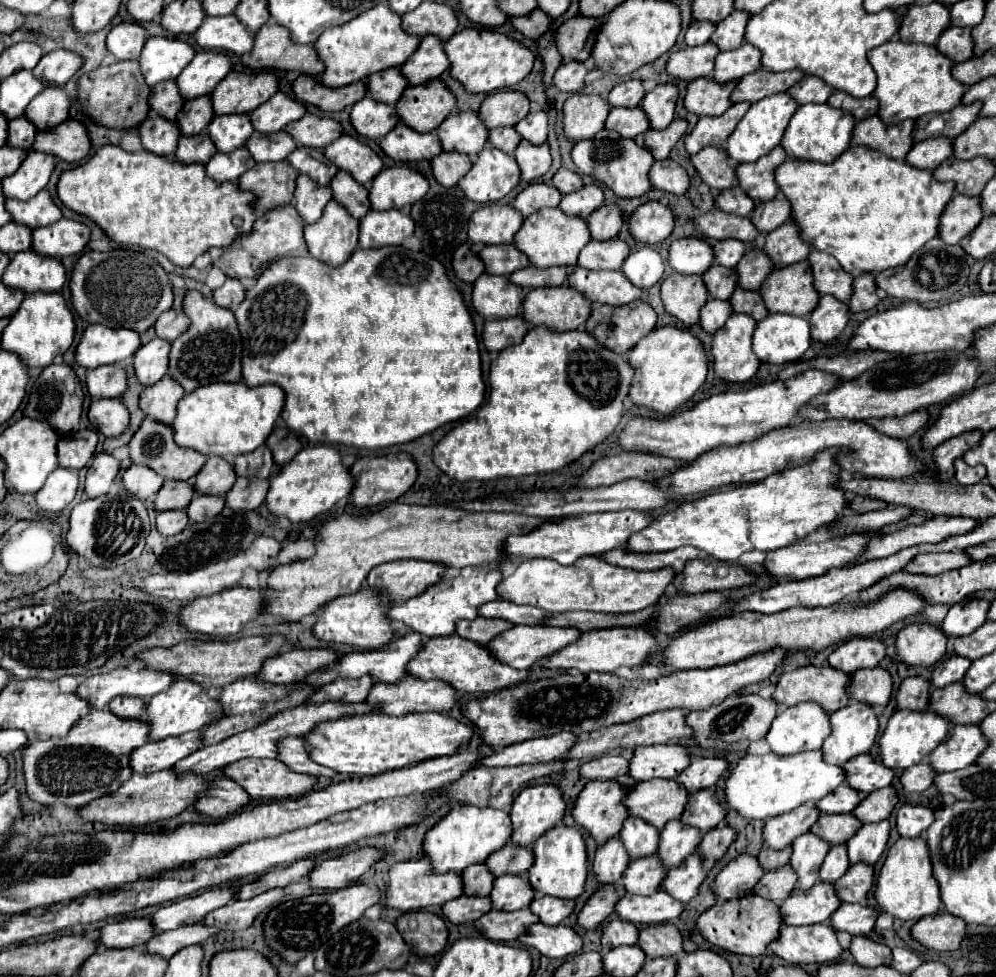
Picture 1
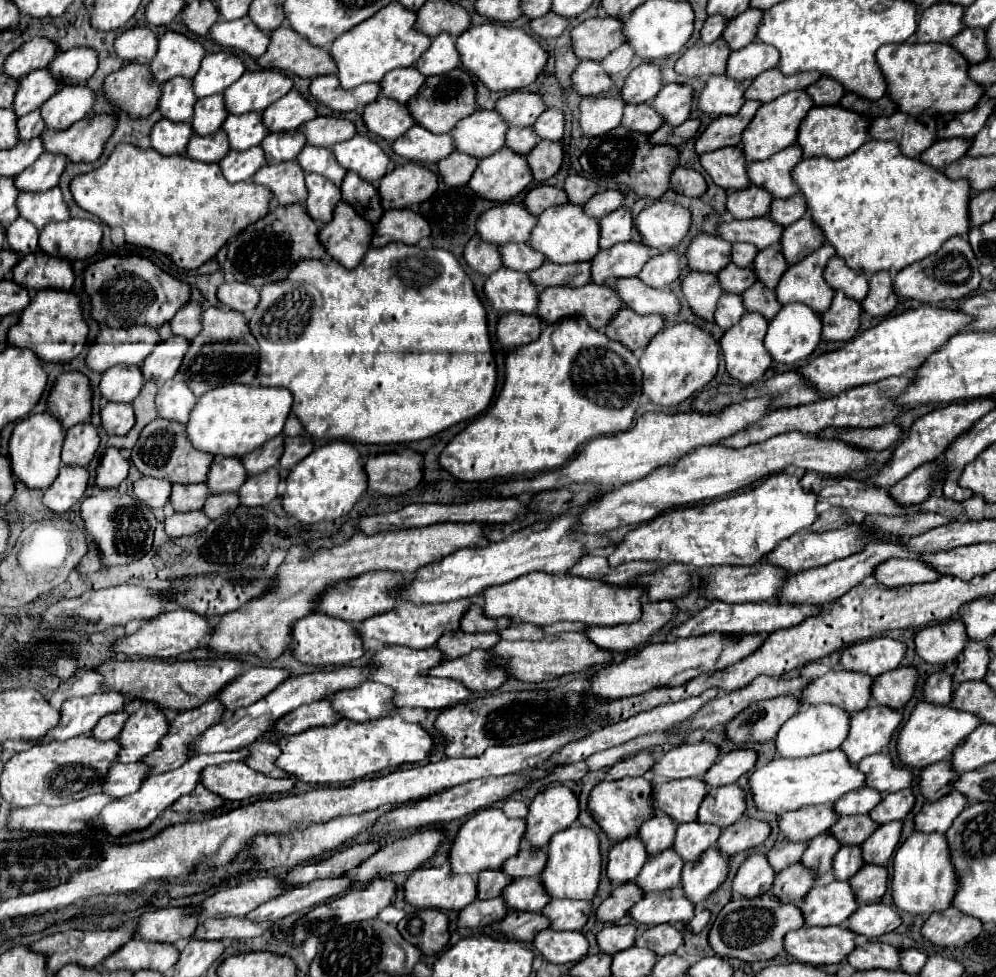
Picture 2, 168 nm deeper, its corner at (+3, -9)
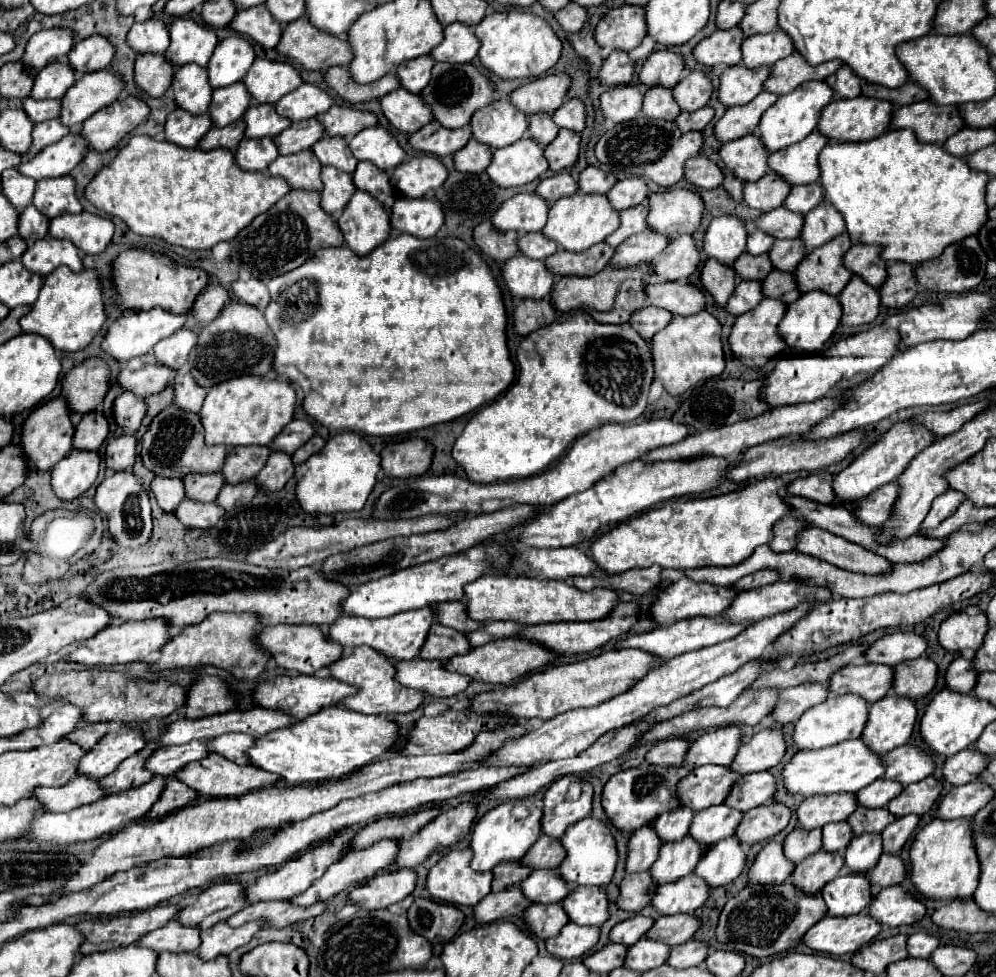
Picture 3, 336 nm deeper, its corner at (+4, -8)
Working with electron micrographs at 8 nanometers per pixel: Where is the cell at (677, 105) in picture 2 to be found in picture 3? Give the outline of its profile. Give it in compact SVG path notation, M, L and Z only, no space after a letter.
M702 71L688 73L674 89L672 97L682 111L696 111L708 103L712 95L712 83Z

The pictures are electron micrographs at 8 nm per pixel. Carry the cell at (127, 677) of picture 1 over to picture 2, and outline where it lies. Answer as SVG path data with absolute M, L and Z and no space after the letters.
M91 694L85 698L71 698L61 708L61 720L59 726L51 728L45 738L41 738L35 744L47 744L53 740L69 740L79 734L87 734L95 728L97 720L109 712L119 712L123 706L127 706L127 698L119 698L119 694Z

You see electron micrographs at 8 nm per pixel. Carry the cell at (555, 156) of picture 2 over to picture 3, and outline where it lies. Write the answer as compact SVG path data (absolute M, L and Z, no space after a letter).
M562 129L558 137L544 149L544 157L550 165L550 171L558 173L576 163L578 151L580 151L580 133Z

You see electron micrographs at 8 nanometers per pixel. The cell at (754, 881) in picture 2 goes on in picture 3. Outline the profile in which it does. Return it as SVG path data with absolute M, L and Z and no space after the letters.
M770 841L754 859L748 879L754 885L778 885L784 883L794 869L794 863L790 863L784 853L782 845Z

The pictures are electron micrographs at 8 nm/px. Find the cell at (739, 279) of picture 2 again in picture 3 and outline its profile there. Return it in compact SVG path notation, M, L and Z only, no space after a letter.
M742 253L732 267L740 279L748 279L748 281L750 279L764 281L766 275L772 271L772 263L768 259L768 253L762 253L758 257L754 257L750 253Z

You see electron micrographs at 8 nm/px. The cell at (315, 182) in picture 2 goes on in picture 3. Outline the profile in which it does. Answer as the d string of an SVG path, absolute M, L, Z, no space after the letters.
M322 167L320 177L324 183L320 191L320 205L328 215L338 215L356 191L352 175L340 173L336 167Z

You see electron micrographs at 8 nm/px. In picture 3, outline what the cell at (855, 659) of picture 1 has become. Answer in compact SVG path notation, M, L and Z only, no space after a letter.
M894 631L888 633L884 637L880 637L878 641L874 641L866 653L864 659L868 663L880 663L880 665L898 665L906 659L916 659L920 655L914 653L924 653L926 651L926 639L910 633L910 631Z

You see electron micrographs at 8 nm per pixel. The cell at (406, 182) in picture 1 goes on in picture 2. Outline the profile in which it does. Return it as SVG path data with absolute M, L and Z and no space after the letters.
M409 162L387 172L379 182L383 208L413 208L437 190L437 174L419 162Z

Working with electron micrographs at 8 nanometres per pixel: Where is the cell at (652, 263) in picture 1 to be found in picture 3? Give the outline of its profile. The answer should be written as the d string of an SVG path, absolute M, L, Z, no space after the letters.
M692 235L676 237L654 261L654 273L666 281L688 279L700 263L700 251L696 249Z

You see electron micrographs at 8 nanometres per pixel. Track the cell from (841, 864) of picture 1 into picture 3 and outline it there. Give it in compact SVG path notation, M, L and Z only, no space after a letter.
M874 833L852 837L848 849L846 849L846 867L854 873L866 873L870 871L882 855L882 837Z

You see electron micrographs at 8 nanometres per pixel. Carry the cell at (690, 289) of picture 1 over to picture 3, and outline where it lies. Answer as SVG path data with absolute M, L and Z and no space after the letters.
M708 259L702 269L702 287L714 297L720 307L726 307L730 295L736 287L736 273L732 267L718 263L716 259Z

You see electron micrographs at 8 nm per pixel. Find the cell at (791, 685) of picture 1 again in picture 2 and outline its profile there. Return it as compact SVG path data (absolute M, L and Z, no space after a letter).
M829 670L823 678L813 680L801 694L803 704L835 704L847 712L863 710L871 700L873 678L863 672Z

